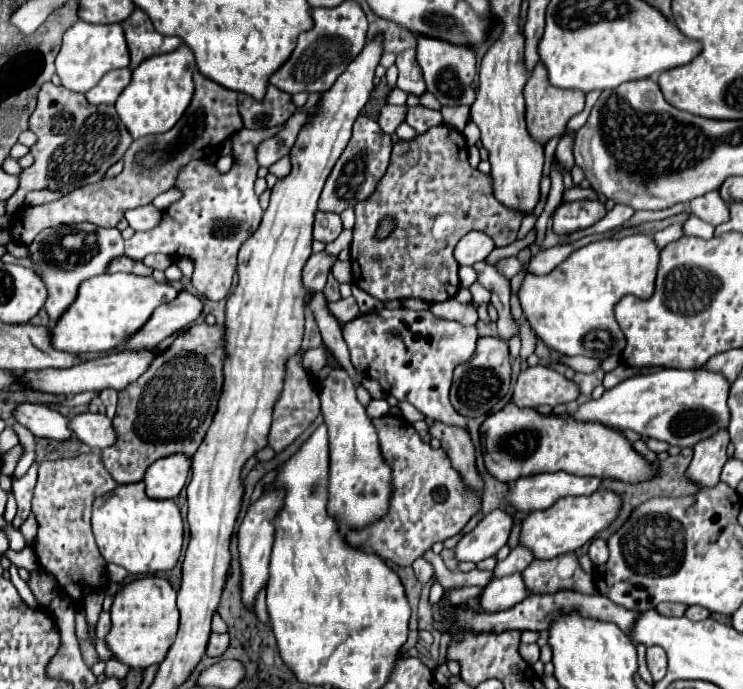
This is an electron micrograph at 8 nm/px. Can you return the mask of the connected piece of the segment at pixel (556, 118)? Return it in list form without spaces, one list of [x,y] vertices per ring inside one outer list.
[[[538,63],[534,67],[534,71],[532,71],[532,75],[530,75],[530,79],[528,79],[526,87],[524,87],[524,99],[526,99],[526,125],[528,125],[528,131],[542,145],[548,139],[560,135],[566,129],[568,119],[584,109],[584,93],[566,91],[566,89],[550,85],[544,63]]]

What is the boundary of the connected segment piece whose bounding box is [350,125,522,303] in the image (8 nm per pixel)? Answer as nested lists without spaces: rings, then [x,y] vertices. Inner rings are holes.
[[[446,125],[432,127],[424,135],[418,135],[414,141],[400,141],[394,145],[390,167],[382,177],[380,185],[376,187],[376,195],[372,195],[368,201],[362,201],[354,209],[356,225],[354,225],[354,241],[350,247],[350,263],[352,263],[354,283],[362,291],[380,301],[420,297],[428,303],[442,303],[458,293],[459,264],[453,253],[456,243],[468,231],[474,229],[484,231],[498,247],[506,247],[518,239],[522,217],[518,213],[512,213],[510,209],[504,209],[504,205],[500,205],[492,197],[490,177],[472,169],[468,163],[468,153],[462,151],[466,151],[466,141],[462,133]],[[386,215],[392,215],[398,225],[388,239],[380,241],[376,239],[376,227],[378,221],[384,219]]]

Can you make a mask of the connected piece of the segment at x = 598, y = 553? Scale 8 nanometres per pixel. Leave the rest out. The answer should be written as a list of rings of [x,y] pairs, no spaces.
[[[594,539],[592,545],[590,545],[588,555],[590,555],[590,559],[592,559],[594,565],[604,565],[608,561],[608,545],[606,545],[606,541]]]

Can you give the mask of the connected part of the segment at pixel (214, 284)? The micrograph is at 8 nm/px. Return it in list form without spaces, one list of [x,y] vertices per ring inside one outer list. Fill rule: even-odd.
[[[284,125],[272,129],[240,129],[230,137],[232,143],[232,169],[228,173],[218,173],[214,165],[206,165],[204,161],[190,161],[186,167],[178,171],[176,189],[182,193],[180,201],[172,203],[164,213],[158,227],[146,231],[144,253],[138,255],[138,233],[126,241],[126,257],[142,261],[148,253],[164,253],[170,257],[188,257],[192,261],[216,261],[216,273],[206,265],[196,265],[192,283],[194,287],[208,299],[220,301],[228,295],[232,275],[236,271],[236,257],[242,243],[258,229],[262,221],[262,207],[258,203],[258,195],[254,193],[254,181],[258,173],[256,149],[262,141],[280,133]]]

